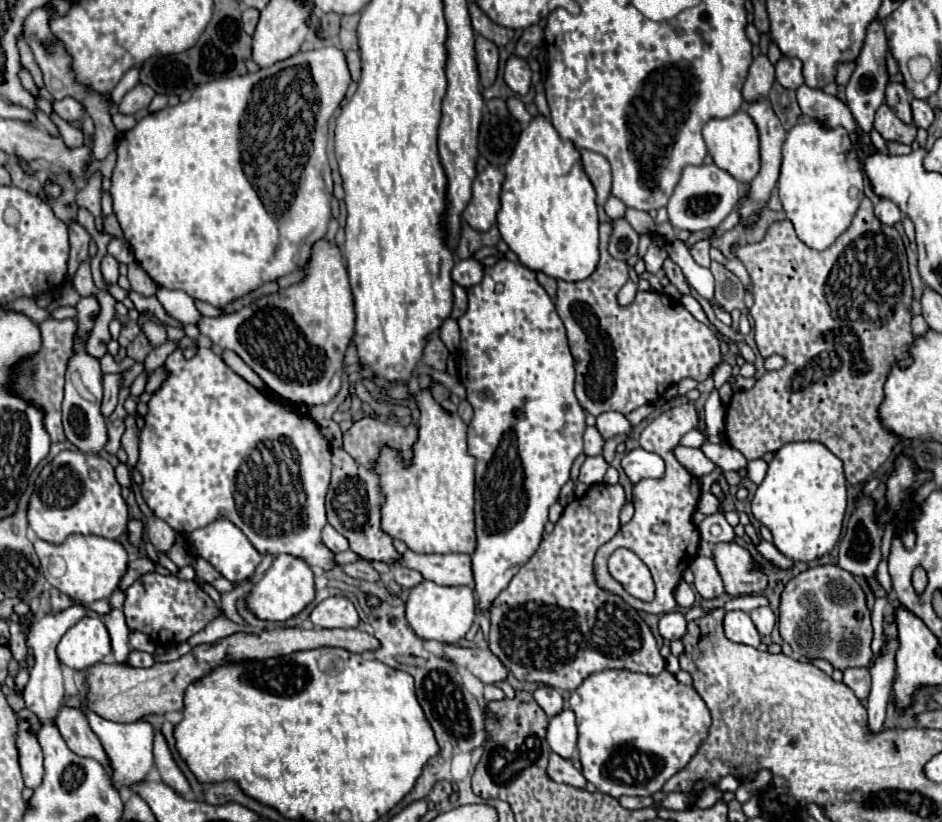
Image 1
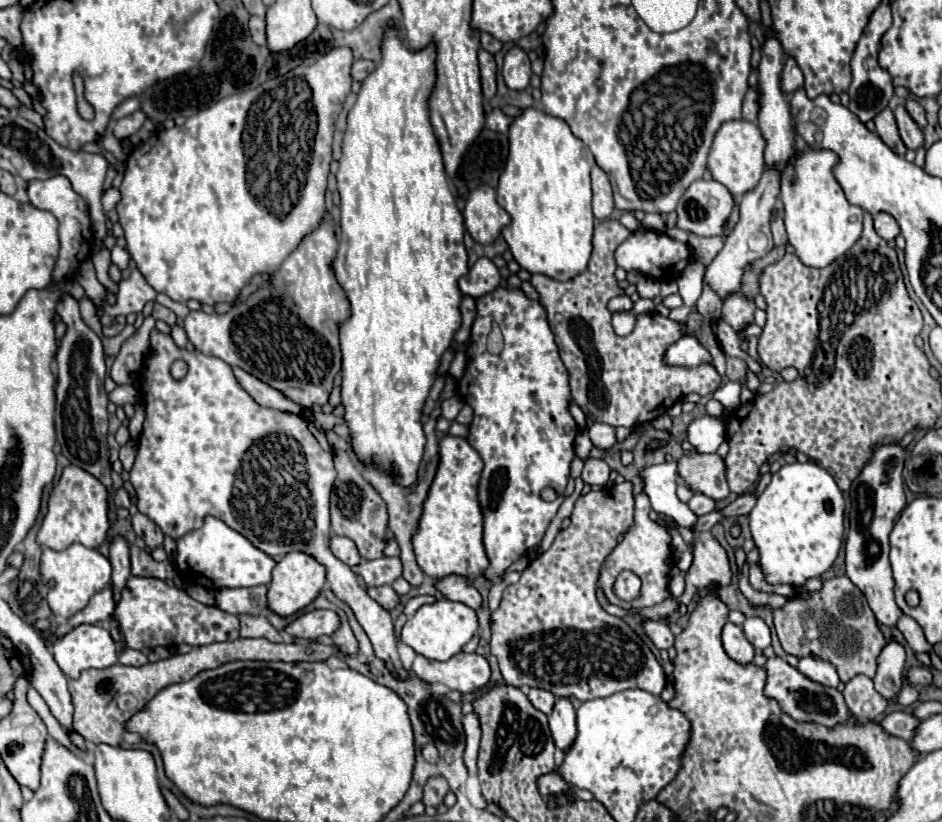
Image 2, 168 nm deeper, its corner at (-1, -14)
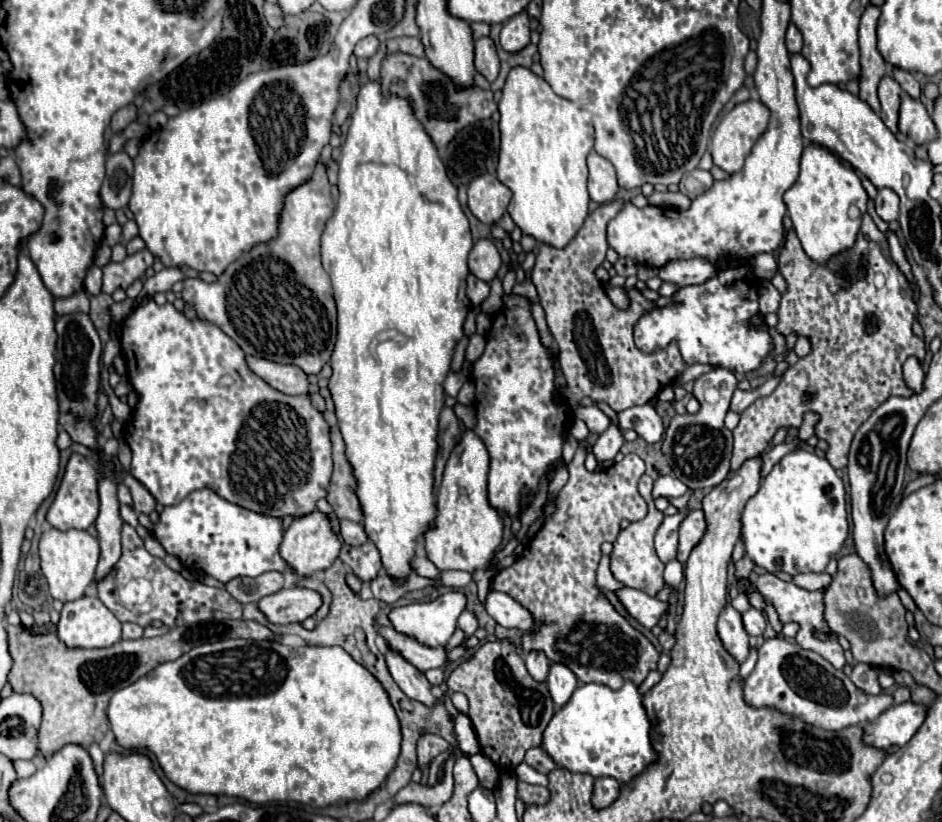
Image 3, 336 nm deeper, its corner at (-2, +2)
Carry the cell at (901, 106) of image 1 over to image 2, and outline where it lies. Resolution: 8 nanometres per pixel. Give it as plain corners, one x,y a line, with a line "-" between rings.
900,104
896,106
894,110
894,116
896,116
896,122
898,122
898,130
900,130
900,136
906,144
906,148
910,150
918,150
924,146
924,132
922,128
910,118
910,114
906,112
906,108

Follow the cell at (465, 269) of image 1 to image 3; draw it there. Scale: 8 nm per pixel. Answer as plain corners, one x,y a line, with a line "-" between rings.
477,240
473,244
473,250
469,252
469,270
473,276
491,282
497,276
497,270
501,266
501,256
497,246
491,240

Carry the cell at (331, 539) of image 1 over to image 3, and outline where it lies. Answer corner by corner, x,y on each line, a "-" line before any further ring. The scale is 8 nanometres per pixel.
341,520
341,538
345,544
351,544
351,546
359,546
367,542
367,534
363,526
351,520

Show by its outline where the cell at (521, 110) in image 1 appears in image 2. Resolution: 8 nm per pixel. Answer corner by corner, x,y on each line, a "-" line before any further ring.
494,108
490,114
486,114
486,128
494,132
508,132
510,118
502,114
500,108

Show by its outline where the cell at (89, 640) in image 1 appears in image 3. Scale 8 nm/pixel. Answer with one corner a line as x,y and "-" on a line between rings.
83,596
63,606
61,620
57,624
57,636
67,648
107,648
121,640
121,622
99,598

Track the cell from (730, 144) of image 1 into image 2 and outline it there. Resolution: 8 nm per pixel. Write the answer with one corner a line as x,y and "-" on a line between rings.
732,120
722,124
708,154
708,170
712,172
712,178
724,184
734,196
750,192
760,182
764,172
764,146
766,140
756,124
748,120

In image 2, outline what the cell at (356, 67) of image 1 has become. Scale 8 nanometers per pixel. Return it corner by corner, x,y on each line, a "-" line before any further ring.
356,60
352,66
352,78
362,82
374,68
376,68
376,64
372,60

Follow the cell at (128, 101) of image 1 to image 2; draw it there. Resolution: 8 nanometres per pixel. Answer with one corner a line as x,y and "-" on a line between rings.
138,110
138,112
134,112
134,114
126,116
126,118
116,120
116,124
112,124
112,132
114,132
114,136
116,136
118,140
130,138
134,132
138,132
138,130
140,130
140,126
144,124
144,120
146,120
144,112
142,112
142,110

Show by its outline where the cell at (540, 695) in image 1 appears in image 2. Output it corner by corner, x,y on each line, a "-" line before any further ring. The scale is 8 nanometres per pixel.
530,688
528,698
530,698
530,702
534,704
534,708
538,708
538,710
544,712
544,714
550,714
550,712
552,712
554,700
556,700
552,692
546,692
546,690
542,690
542,688

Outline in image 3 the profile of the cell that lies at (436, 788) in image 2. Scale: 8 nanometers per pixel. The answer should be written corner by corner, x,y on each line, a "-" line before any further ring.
423,734
417,742
417,754
419,754
419,768
421,770
427,770
431,766
431,762
441,754
441,752
447,752
449,750
449,744
435,736
435,734

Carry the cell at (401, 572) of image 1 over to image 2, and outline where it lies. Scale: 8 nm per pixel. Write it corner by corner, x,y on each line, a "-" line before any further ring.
434,420
426,422
424,432
426,432
428,442
426,442
426,452
424,452
422,468
420,468
420,480
418,480
418,484
416,484
414,488
402,488
402,486
394,480
394,476
382,474
382,472
378,472
378,468
364,468
364,466
358,462
358,458
354,456
352,448
348,450
348,452
350,452
350,458
354,460
354,464
360,466
362,476
364,476
364,478
376,488
376,492
378,492
378,494
384,498
384,502
386,502
386,508
388,508
388,520
390,520
390,522
388,522
388,528
390,528
390,532
394,534
394,538
398,540
400,550
402,550
400,560
402,560
402,566
404,566
404,578
406,578
414,588
422,584
422,580
424,580
424,572
420,570
420,566
418,566
418,562
416,562
416,558
414,558
414,550
412,550
412,534
418,532
418,520
420,520
420,516
422,516
422,504
424,504
424,500
426,500
426,496
428,496
430,484
432,484
434,476
436,476
438,460
440,460
440,446
438,446
438,436
436,436
436,422
434,422

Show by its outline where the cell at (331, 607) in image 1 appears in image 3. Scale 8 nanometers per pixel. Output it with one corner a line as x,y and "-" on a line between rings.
283,588
277,594
265,596
259,600
261,612
273,624
291,624
303,622
321,608
321,594
307,588

